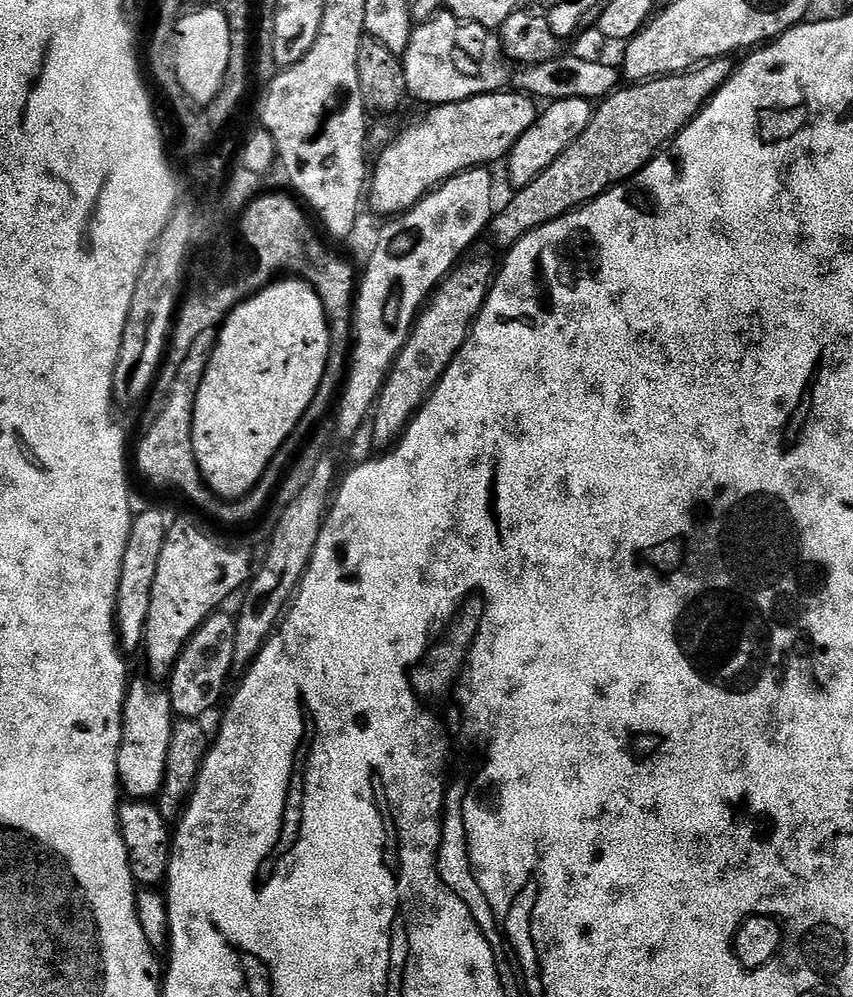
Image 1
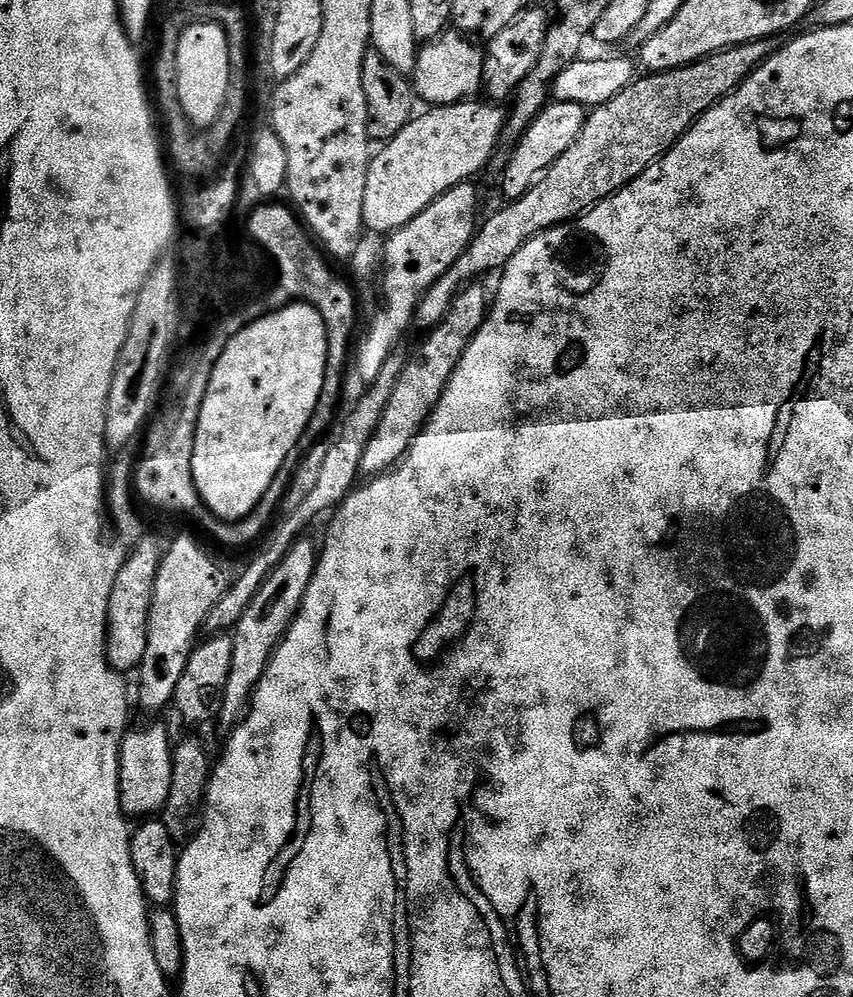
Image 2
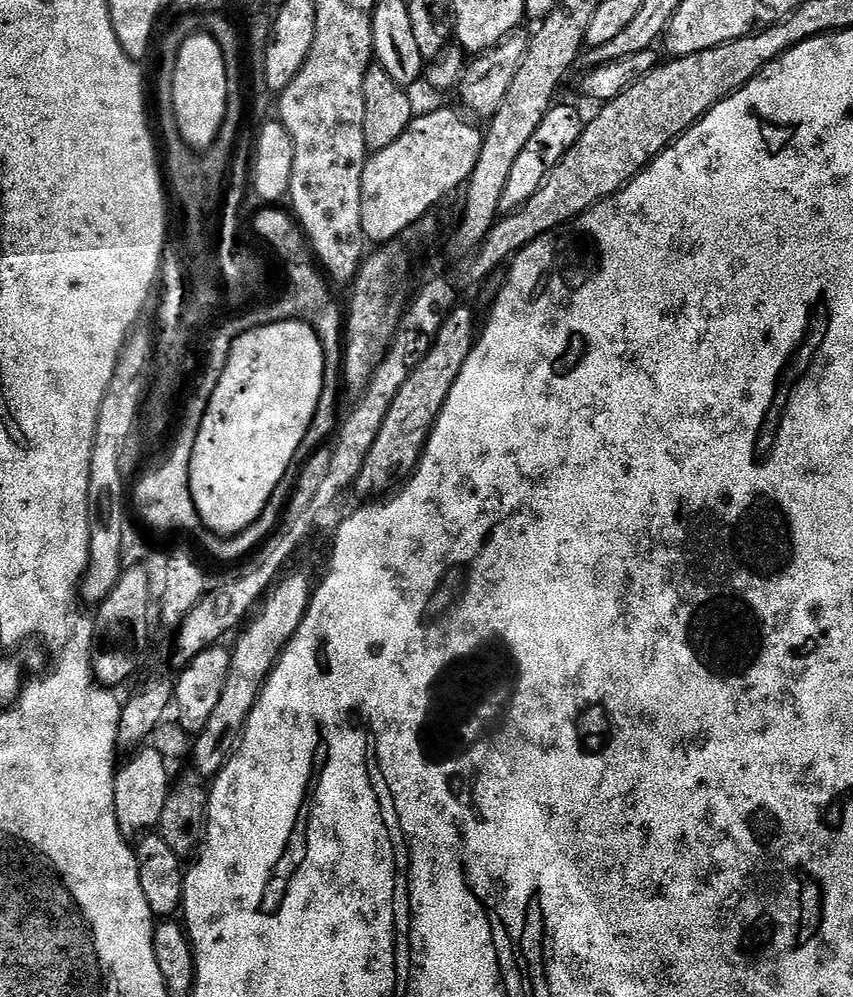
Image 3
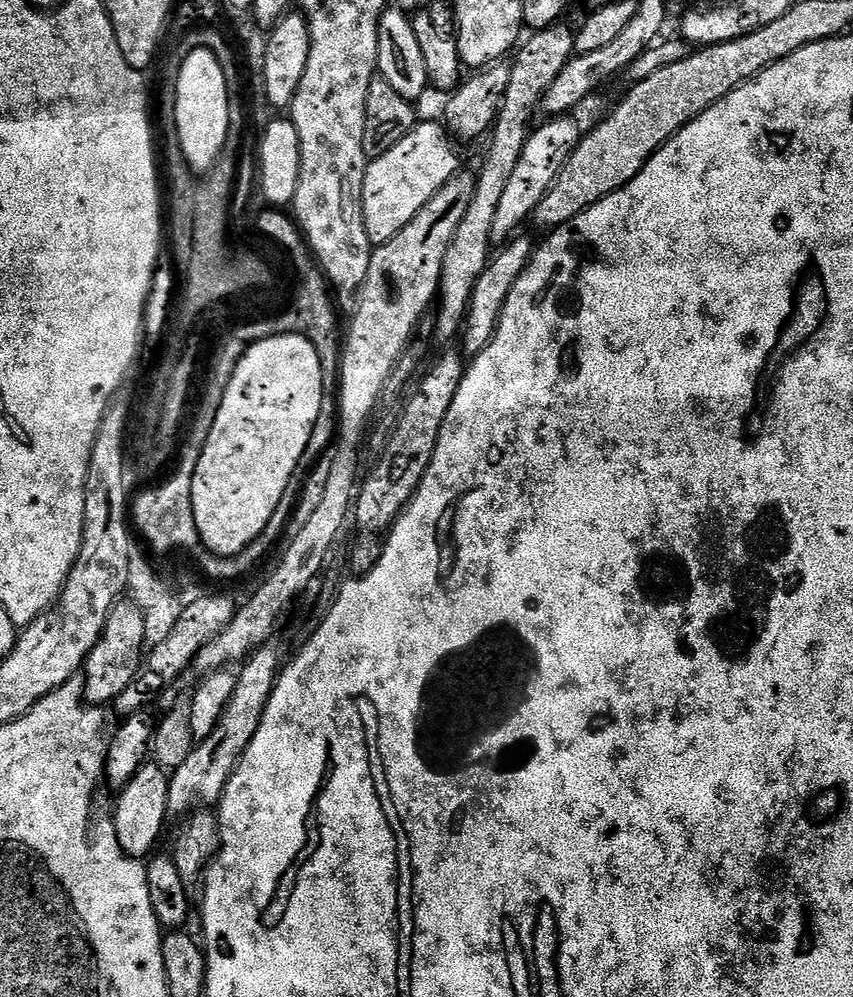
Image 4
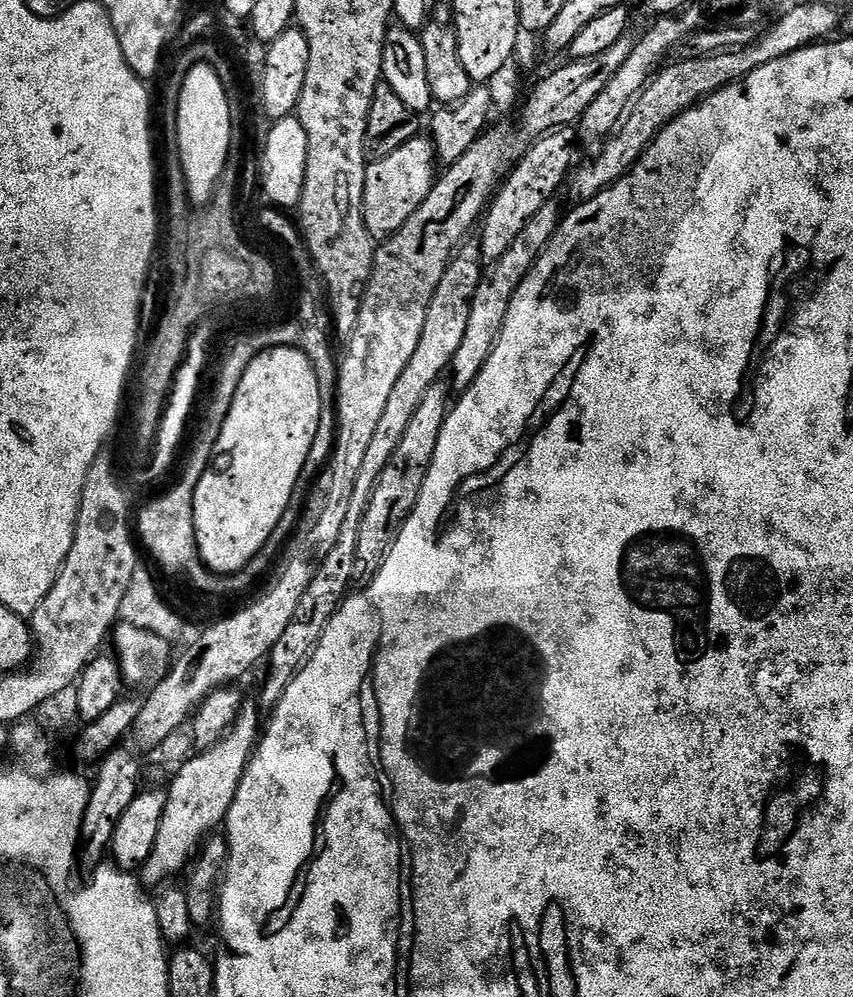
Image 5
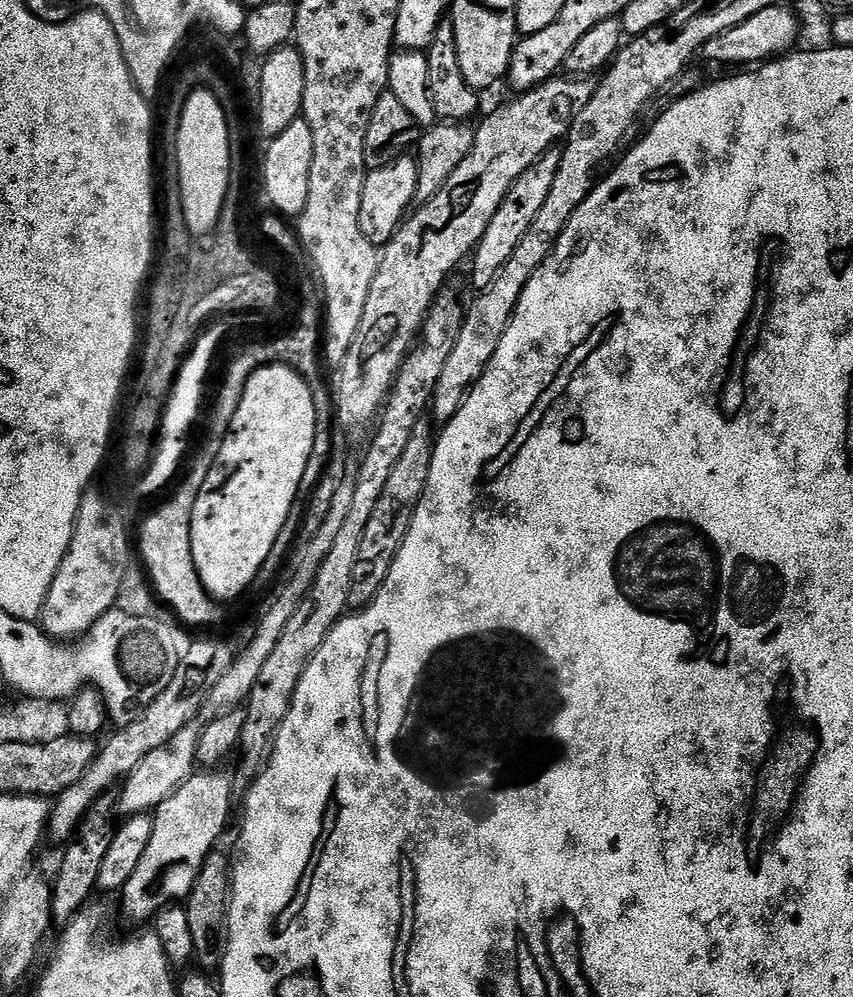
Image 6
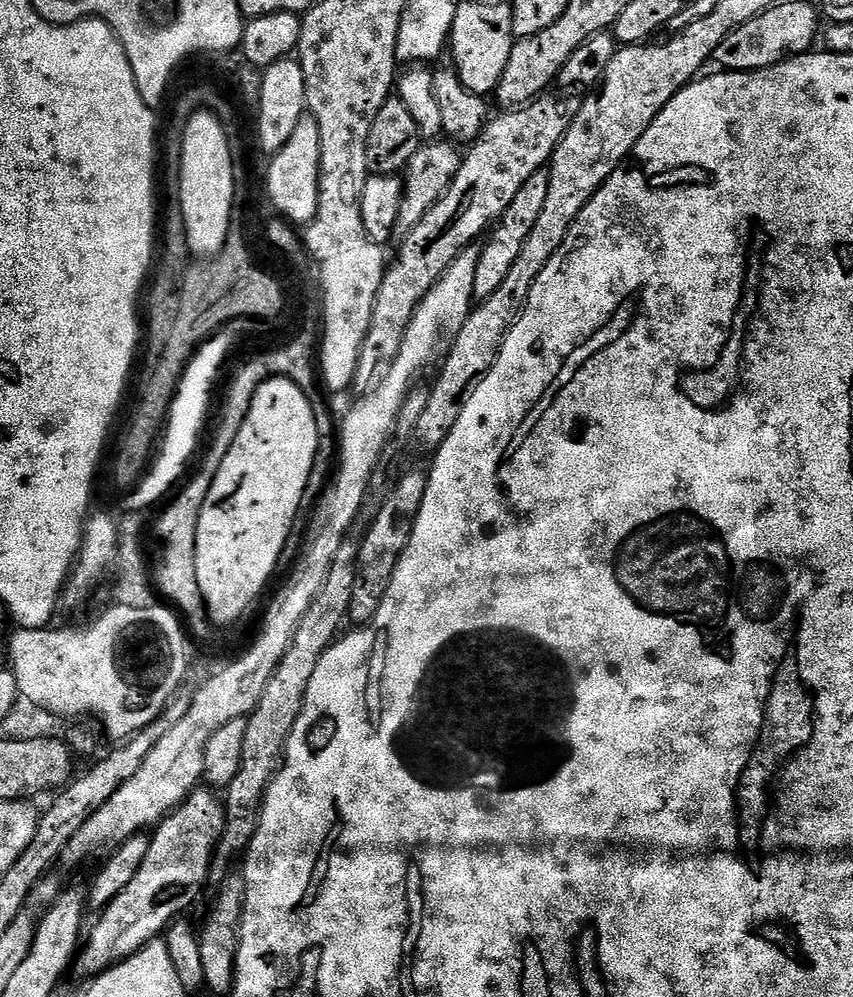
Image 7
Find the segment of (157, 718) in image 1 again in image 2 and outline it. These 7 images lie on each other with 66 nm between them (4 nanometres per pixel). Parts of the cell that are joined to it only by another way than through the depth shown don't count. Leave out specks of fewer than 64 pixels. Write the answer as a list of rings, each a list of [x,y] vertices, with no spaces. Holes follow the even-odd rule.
[[[164,724],[134,728],[120,744],[120,811],[128,818],[152,818],[163,813],[166,798],[170,798],[174,744],[171,739],[168,741],[168,728]]]

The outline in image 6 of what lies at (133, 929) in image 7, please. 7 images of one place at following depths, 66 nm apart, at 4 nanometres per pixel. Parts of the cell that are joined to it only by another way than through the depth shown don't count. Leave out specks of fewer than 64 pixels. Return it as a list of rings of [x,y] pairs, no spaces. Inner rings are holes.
[[[197,771],[154,809],[150,843],[122,890],[124,912],[130,919],[151,921],[161,908],[187,901],[206,858],[219,845],[216,843],[232,816],[234,780],[220,771]]]

